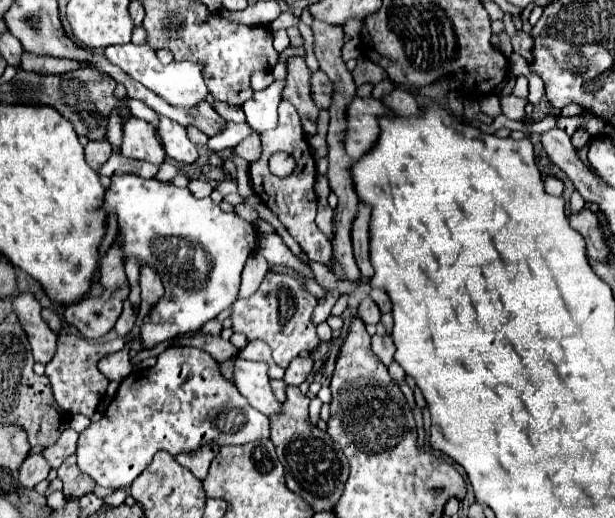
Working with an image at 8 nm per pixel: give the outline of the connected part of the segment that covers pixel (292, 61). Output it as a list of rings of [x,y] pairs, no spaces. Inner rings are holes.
[[[288,57],[288,77],[282,89],[282,101],[290,101],[298,115],[306,115],[316,121],[318,107],[310,101],[310,69],[304,57]]]

